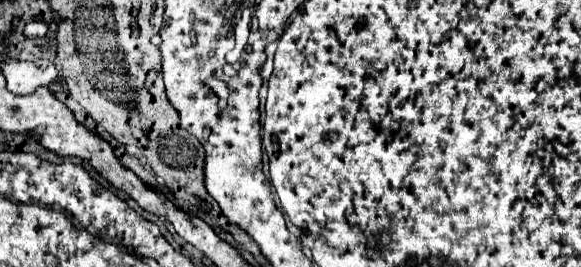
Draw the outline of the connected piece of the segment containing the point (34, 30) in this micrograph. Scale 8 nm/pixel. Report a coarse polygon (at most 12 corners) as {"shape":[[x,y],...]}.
{"shape":[[32,21],[24,27],[26,37],[46,37],[48,25]]}

